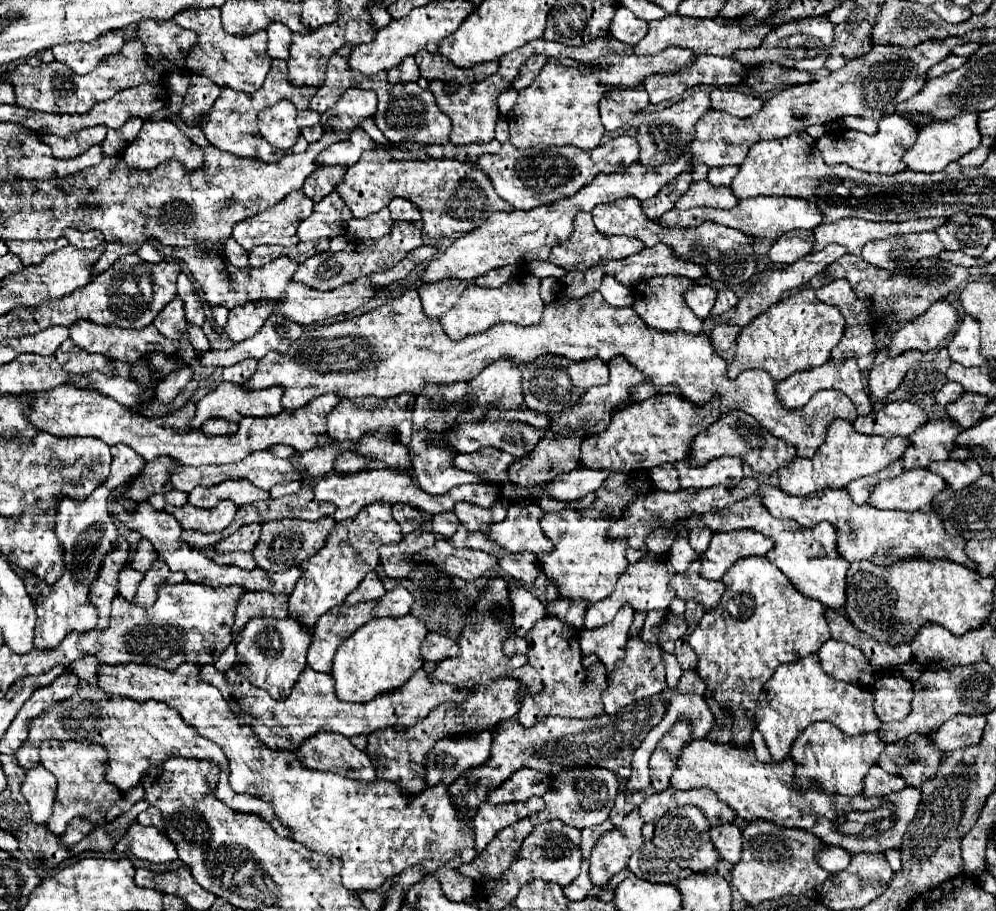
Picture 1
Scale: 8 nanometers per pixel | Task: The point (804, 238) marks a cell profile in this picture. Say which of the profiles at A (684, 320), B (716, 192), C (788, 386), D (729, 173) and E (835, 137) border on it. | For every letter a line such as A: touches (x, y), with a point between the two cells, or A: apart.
A: apart
B: apart
C: apart
D: apart
E: apart

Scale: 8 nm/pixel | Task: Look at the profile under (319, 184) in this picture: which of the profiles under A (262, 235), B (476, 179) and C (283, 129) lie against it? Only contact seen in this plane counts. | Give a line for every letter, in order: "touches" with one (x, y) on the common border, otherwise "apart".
A: touches (306, 196)
B: touches (341, 179)
C: apart

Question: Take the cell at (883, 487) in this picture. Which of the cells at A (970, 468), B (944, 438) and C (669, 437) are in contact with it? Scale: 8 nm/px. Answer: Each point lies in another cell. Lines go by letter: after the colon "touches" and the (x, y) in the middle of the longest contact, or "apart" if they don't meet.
A: touches (939, 475)
B: touches (915, 468)
C: apart

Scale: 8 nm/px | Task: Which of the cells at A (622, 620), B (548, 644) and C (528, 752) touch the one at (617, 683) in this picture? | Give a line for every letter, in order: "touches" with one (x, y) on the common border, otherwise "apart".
A: touches (621, 657)
B: touches (602, 700)
C: touches (635, 701)

